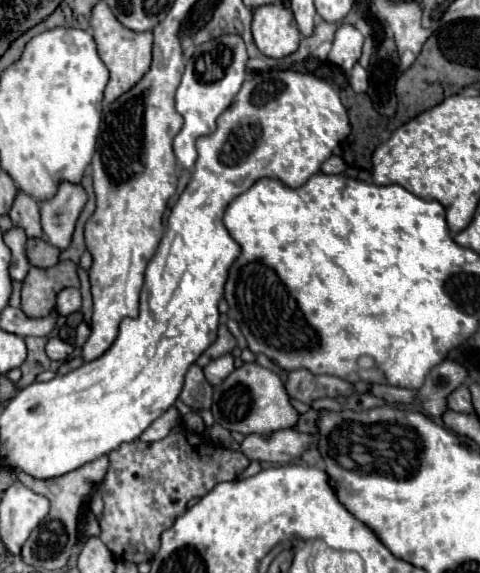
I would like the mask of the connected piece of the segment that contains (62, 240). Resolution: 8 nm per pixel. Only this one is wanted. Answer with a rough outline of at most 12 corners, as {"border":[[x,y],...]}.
{"border":[[62,181],[40,201],[42,231],[58,249],[70,245],[86,203],[80,183]]}

